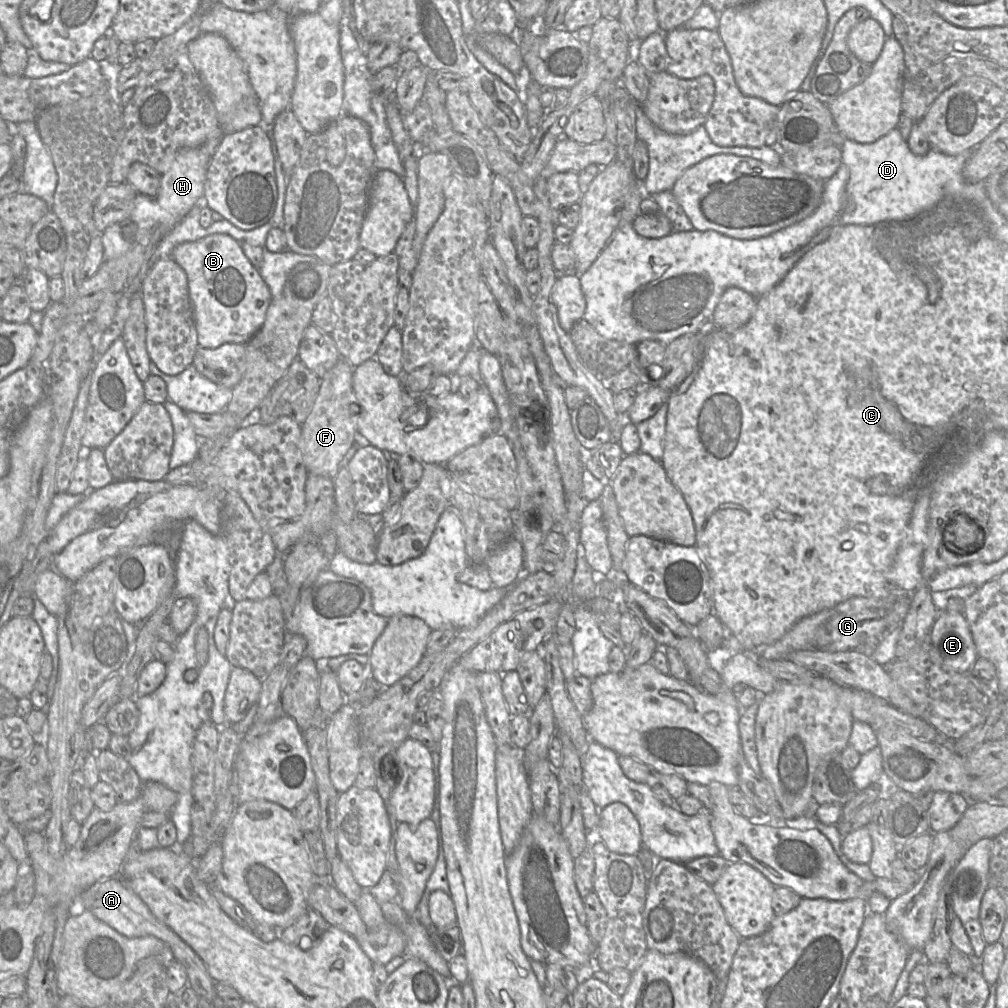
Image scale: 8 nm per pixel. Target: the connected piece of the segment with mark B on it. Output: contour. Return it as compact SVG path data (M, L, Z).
M213 234L177 245L171 258L187 275L199 347L214 349L225 343L246 344L258 332L273 298L238 241L229 235Z

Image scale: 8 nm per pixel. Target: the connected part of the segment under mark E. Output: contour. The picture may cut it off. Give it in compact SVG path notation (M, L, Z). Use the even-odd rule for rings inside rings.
M959 611L938 612L930 644L932 660L948 671L967 674L978 658L970 626Z

